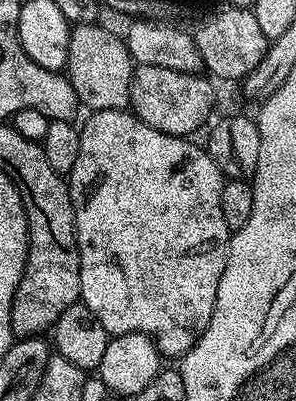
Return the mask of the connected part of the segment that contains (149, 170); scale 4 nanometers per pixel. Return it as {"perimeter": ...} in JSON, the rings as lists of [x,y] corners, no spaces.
{"perimeter":[[[98,109],[89,112],[87,116],[84,125],[79,126],[78,159],[74,159],[74,167],[66,175],[76,216],[76,242],[80,252],[80,301],[96,316],[98,323],[106,327],[110,335],[144,333],[151,337],[165,358],[183,358],[184,354],[195,347],[197,339],[208,330],[218,295],[218,279],[222,279],[222,271],[226,267],[230,230],[222,217],[221,208],[222,187],[226,178],[207,148],[200,146],[199,149],[195,140],[186,137],[166,135],[150,127],[150,123],[142,123],[142,119],[128,109]]]}

